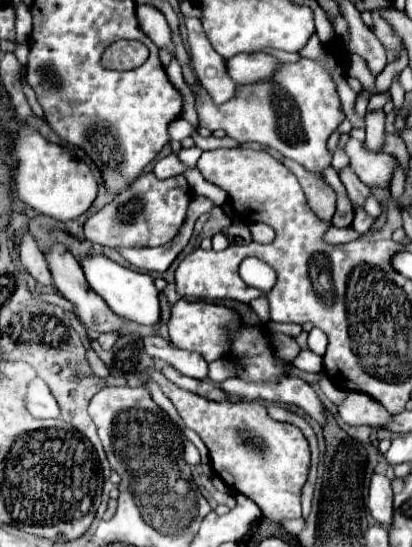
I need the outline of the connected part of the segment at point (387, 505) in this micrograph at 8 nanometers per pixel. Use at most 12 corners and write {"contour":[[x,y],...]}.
{"contour":[[374,473],[370,483],[372,517],[392,525],[392,487]]}

